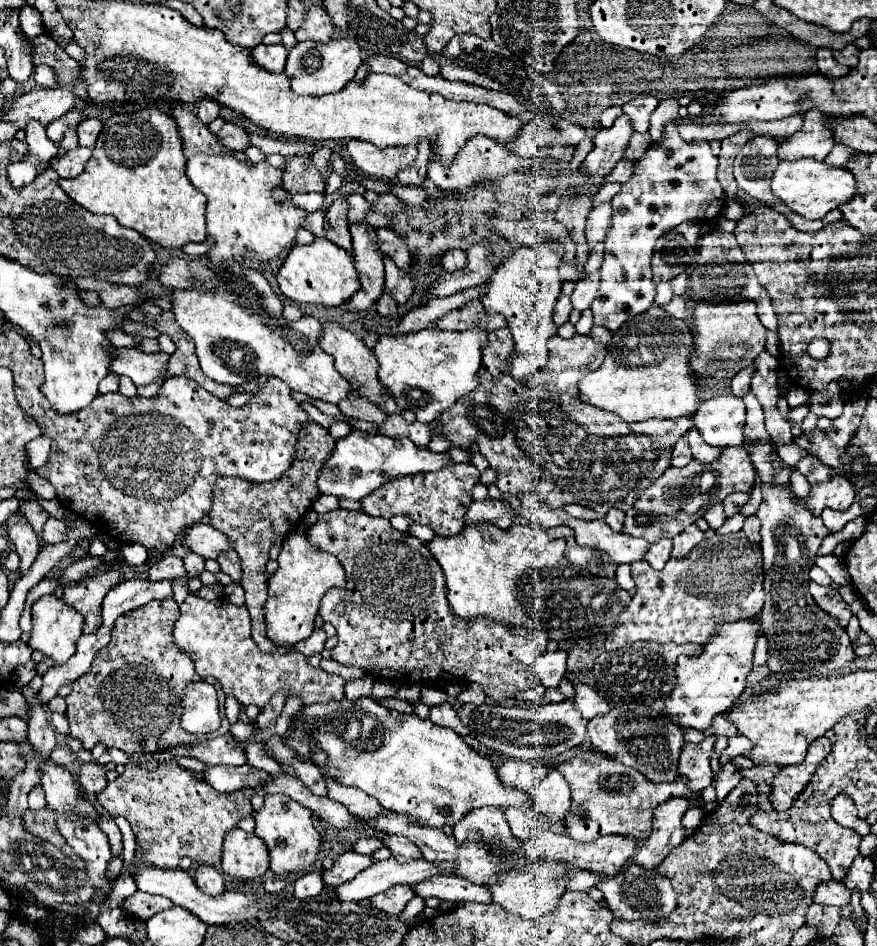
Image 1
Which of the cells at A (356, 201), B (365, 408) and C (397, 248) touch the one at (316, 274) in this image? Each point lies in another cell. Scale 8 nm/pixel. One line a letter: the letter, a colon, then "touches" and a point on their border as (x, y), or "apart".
A: apart
B: apart
C: apart

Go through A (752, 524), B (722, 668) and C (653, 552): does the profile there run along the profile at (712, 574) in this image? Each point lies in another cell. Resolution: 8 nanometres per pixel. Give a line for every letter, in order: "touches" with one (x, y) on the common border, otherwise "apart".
A: touches (748, 537)
B: touches (728, 622)
C: touches (655, 568)

